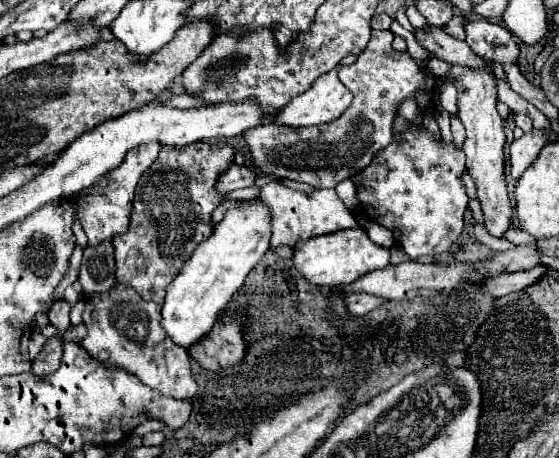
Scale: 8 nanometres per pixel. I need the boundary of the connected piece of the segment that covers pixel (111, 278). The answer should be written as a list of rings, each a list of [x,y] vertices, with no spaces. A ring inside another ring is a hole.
[[[103,241],[97,247],[85,247],[79,267],[79,283],[85,295],[105,293],[115,285],[115,261],[111,241]]]

